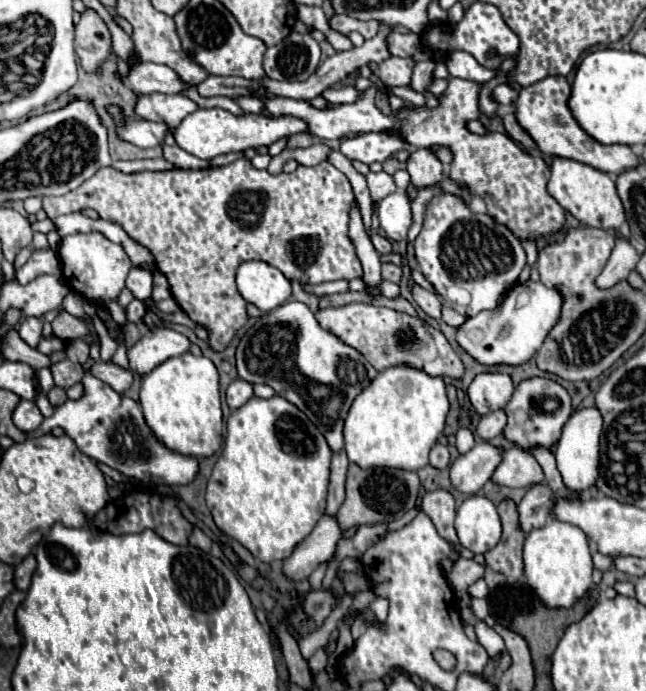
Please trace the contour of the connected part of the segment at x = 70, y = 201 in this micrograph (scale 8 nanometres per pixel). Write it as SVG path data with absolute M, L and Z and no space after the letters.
M248 158L222 168L204 170L166 170L124 174L112 166L100 168L90 180L64 196L44 196L42 208L48 218L92 208L102 220L116 222L138 244L150 250L156 268L166 276L170 292L192 322L208 330L208 344L214 352L224 352L236 332L248 322L246 300L240 296L234 276L242 262L262 260L278 268L288 280L300 284L320 284L326 280L362 278L362 266L348 238L348 210L354 192L348 178L330 162L316 166L298 166L292 174L272 176L268 170L256 170Z

